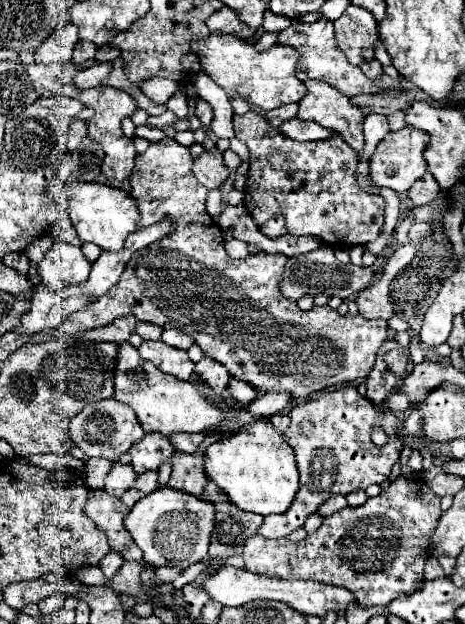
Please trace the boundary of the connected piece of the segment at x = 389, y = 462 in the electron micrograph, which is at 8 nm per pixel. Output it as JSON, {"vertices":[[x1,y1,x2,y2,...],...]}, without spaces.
{"vertices":[[355,387,323,391,311,401,297,403,289,411,289,417,291,425,285,431,285,441,295,451,301,487,299,495,295,495,295,503,291,503,283,515,267,515,263,519,257,533,265,539,287,537,291,531,303,527,305,519,313,515,331,495,349,495,351,491,385,483,403,451,403,443,397,433,399,421,391,411,385,411,383,415,389,441,383,447,375,447,371,441,371,427,377,421,377,411,369,399,357,393]]}

